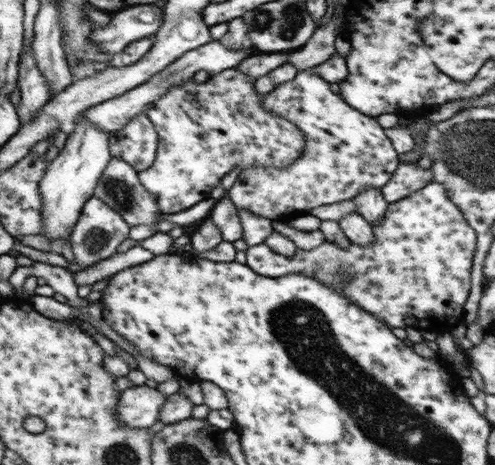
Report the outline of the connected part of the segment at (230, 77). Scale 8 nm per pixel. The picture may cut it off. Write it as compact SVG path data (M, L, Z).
M235 67L210 76L206 82L196 82L191 78L182 84L173 84L162 98L154 102L155 107L146 109L158 134L159 145L154 162L148 168L137 171L137 175L142 186L155 196L161 212L182 212L200 200L208 200L214 186L236 167L240 172L250 167L289 167L299 160L305 149L306 136L285 117L262 108L261 100L265 96L255 90L253 78Z

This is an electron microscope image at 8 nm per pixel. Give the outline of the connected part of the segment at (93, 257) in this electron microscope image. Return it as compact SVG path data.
M97 196L90 197L84 203L74 230L68 236L76 264L89 267L101 260L110 258L110 256L116 253L116 248L126 238L129 238L130 229L131 226L125 221L125 218L119 215L119 212L104 204Z

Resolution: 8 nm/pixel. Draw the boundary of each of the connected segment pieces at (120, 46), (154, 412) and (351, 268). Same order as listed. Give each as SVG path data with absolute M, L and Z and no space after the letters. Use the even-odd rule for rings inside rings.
M135 5L112 13L111 22L93 29L90 38L102 51L117 57L127 44L155 36L163 10L154 5Z
M130 387L122 392L118 400L117 421L128 428L150 428L159 421L166 400L168 396L160 393L157 387Z
M434 181L396 202L389 203L379 223L371 224L371 229L373 241L368 246L355 245L341 249L336 243L321 238L317 247L309 251L296 249L291 257L274 252L264 243L257 244L246 250L245 264L259 275L267 277L281 277L293 272L315 276L390 329L410 327L437 334L454 330L464 319L464 305L471 291L471 268L478 236L466 222L462 211L449 199L443 185Z

